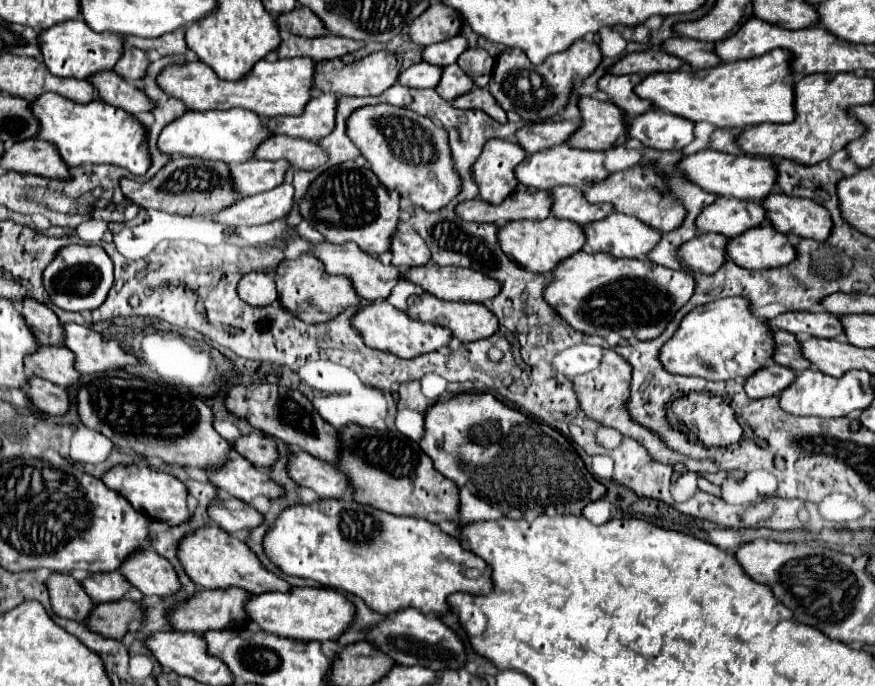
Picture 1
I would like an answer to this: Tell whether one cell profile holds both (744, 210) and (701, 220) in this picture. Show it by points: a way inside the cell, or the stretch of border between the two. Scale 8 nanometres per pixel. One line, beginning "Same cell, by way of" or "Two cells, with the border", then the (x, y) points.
Same cell, by way of (714, 227)

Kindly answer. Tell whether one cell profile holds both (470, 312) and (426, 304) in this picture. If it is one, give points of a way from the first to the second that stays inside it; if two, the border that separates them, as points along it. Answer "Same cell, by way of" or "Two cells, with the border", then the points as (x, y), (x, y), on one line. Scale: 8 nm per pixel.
Same cell, by way of (437, 303)

